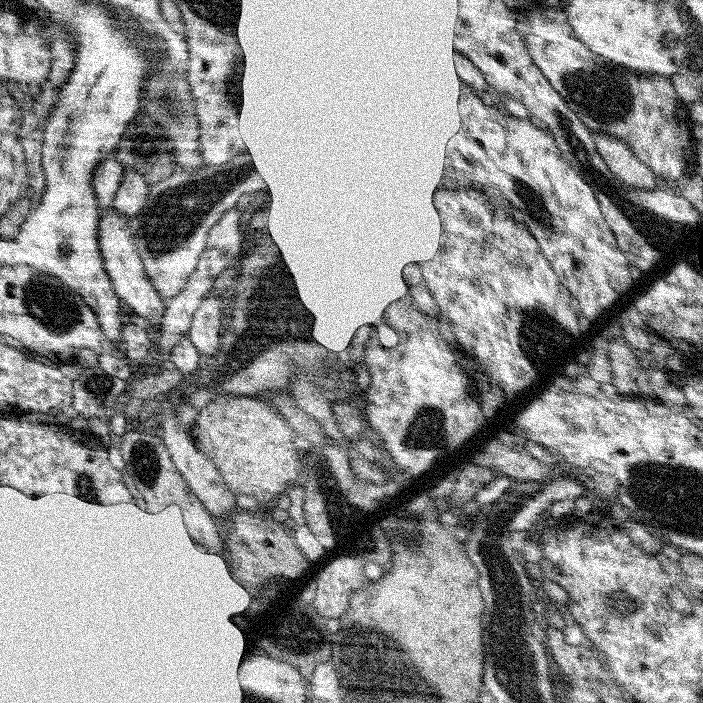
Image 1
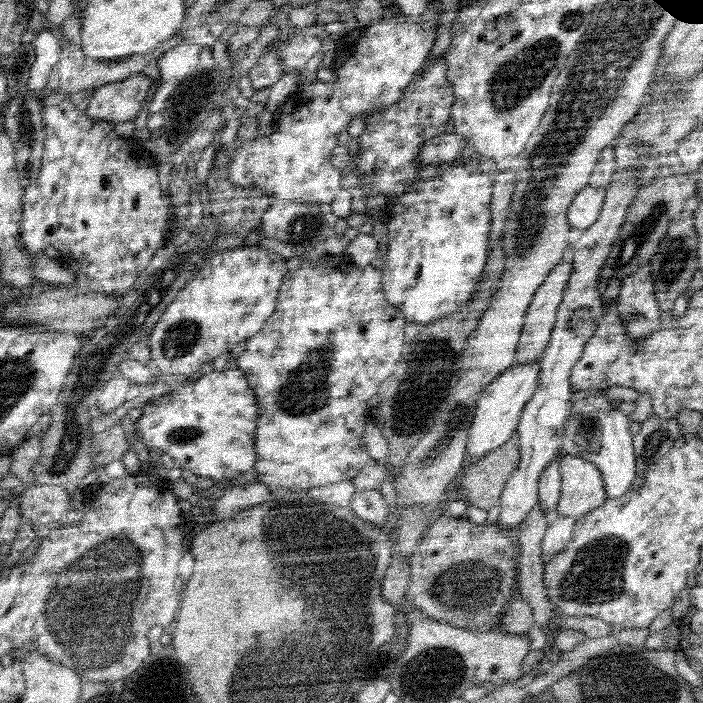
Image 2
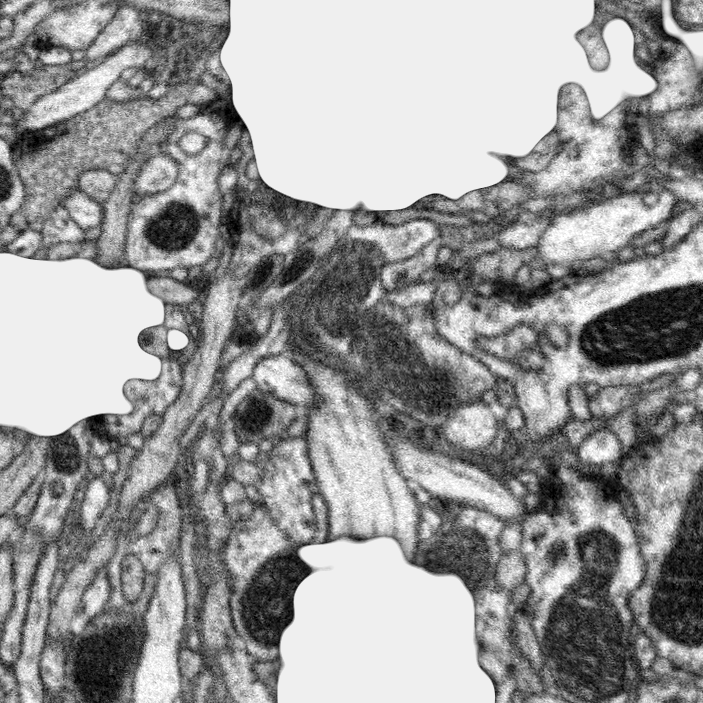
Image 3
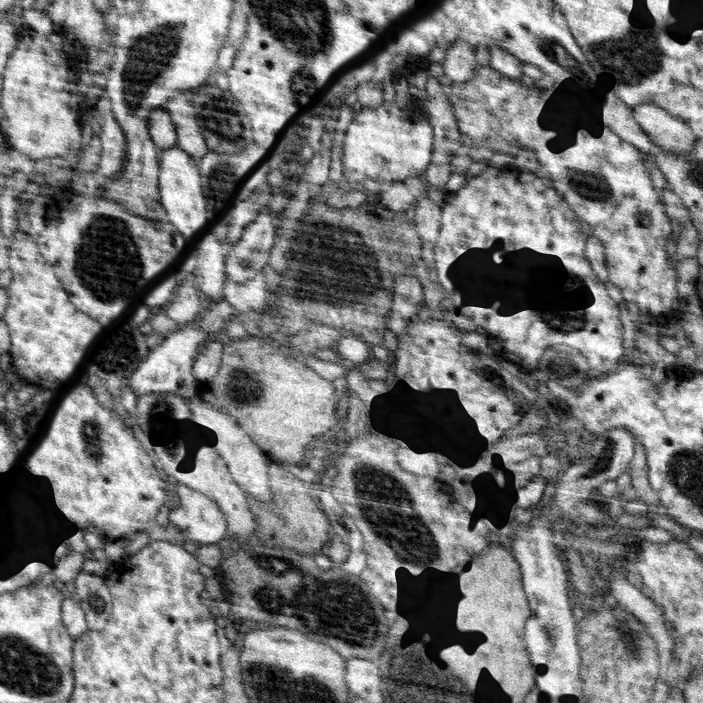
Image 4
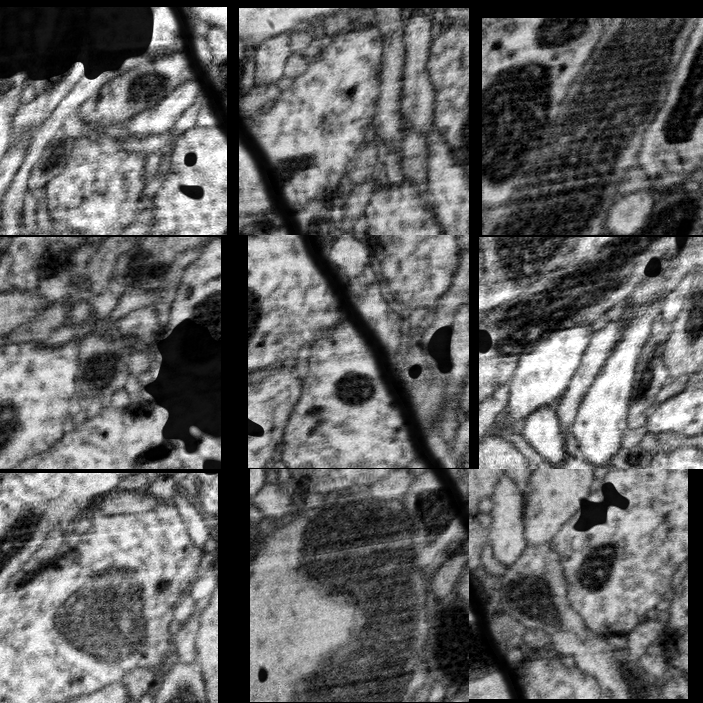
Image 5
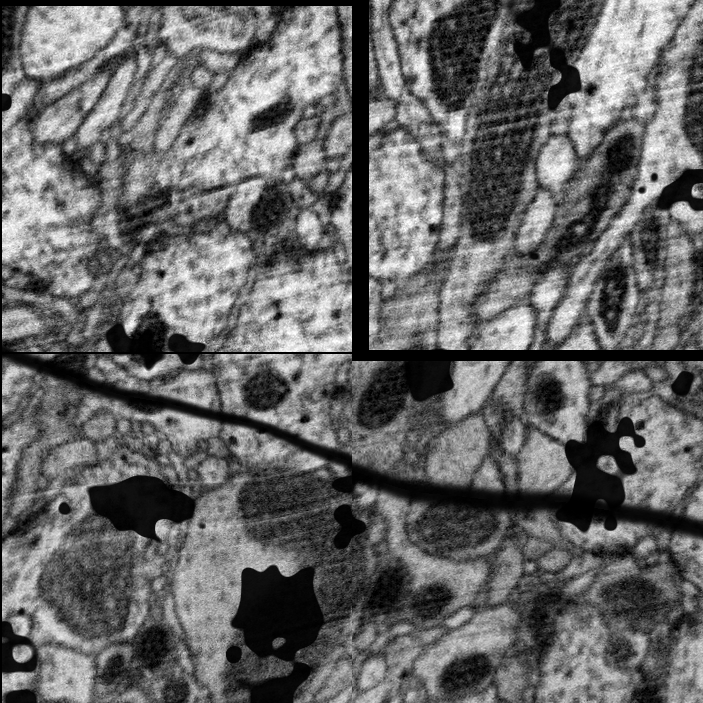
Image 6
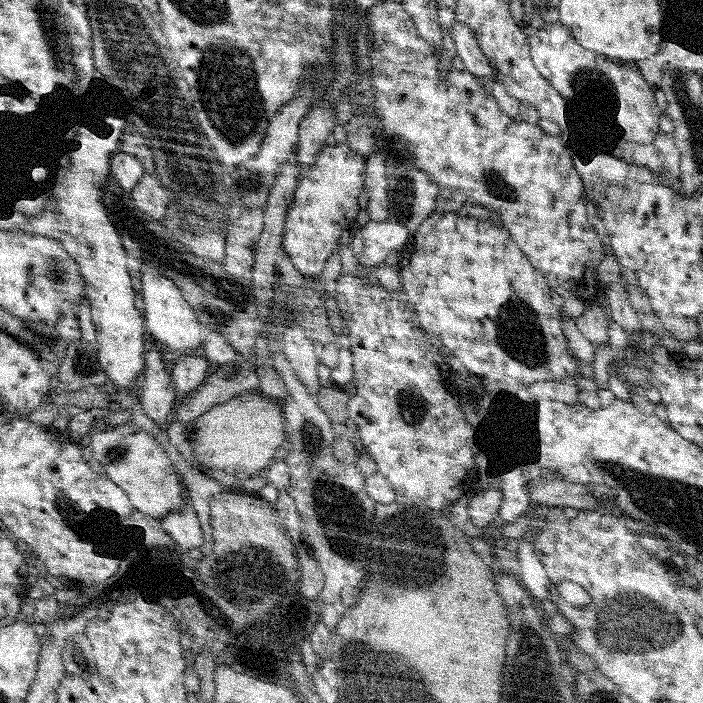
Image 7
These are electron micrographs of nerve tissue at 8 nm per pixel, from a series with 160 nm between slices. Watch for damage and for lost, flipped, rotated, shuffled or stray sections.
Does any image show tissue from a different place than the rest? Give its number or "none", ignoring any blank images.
3

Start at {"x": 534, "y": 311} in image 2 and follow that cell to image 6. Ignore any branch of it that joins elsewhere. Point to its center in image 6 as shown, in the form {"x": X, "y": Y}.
{"x": 538, "y": 215}

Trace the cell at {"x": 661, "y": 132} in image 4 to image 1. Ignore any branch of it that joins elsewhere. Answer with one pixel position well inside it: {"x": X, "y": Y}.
{"x": 616, "y": 156}

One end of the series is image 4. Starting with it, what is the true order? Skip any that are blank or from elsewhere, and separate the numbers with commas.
4, 1, 7, 5, 6, 2

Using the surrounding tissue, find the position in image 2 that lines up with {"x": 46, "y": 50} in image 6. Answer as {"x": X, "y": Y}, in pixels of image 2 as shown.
{"x": 108, "y": 35}

